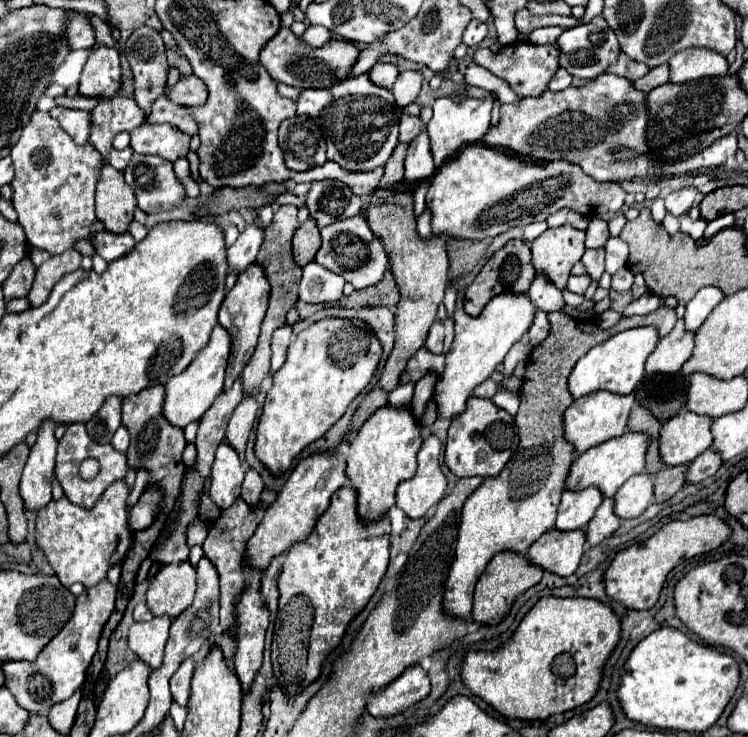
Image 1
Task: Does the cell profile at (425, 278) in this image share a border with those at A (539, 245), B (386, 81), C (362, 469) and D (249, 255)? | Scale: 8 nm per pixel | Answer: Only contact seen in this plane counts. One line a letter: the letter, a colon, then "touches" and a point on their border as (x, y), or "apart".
A: apart
B: apart
C: touches (368, 418)
D: apart

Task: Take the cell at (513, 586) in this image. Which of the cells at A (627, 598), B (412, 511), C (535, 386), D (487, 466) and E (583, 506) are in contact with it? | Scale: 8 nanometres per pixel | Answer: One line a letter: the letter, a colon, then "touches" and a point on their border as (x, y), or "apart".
A: apart
B: apart
C: touches (483, 571)
D: apart
E: apart

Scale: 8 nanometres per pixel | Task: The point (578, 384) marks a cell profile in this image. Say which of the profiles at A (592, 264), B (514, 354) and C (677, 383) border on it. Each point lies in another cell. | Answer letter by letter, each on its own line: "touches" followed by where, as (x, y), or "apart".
A: apart
B: apart
C: touches (638, 384)

